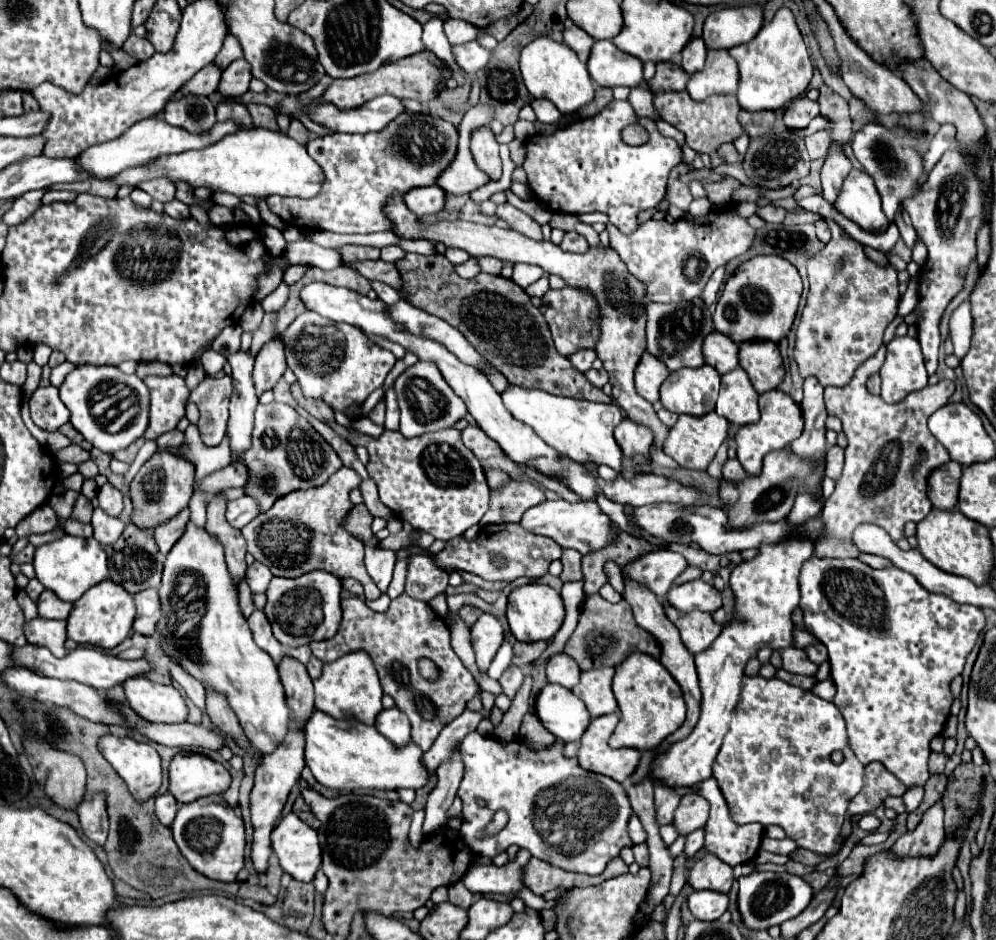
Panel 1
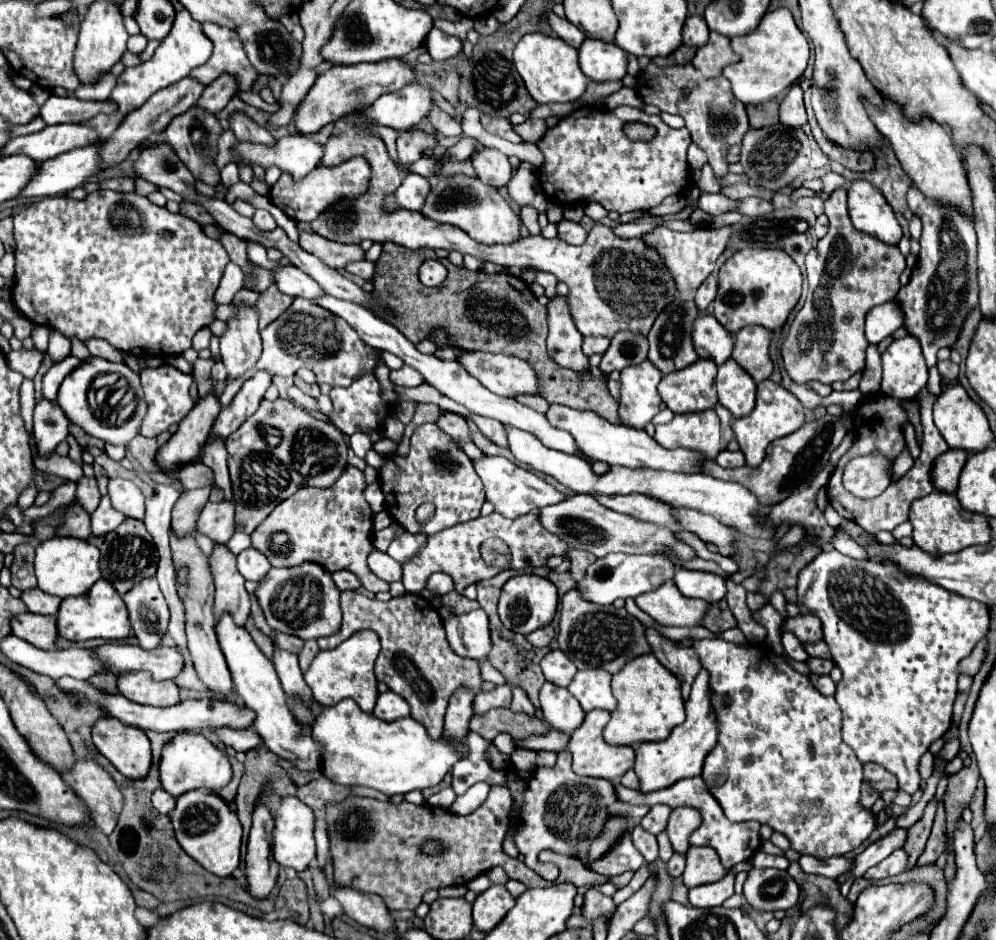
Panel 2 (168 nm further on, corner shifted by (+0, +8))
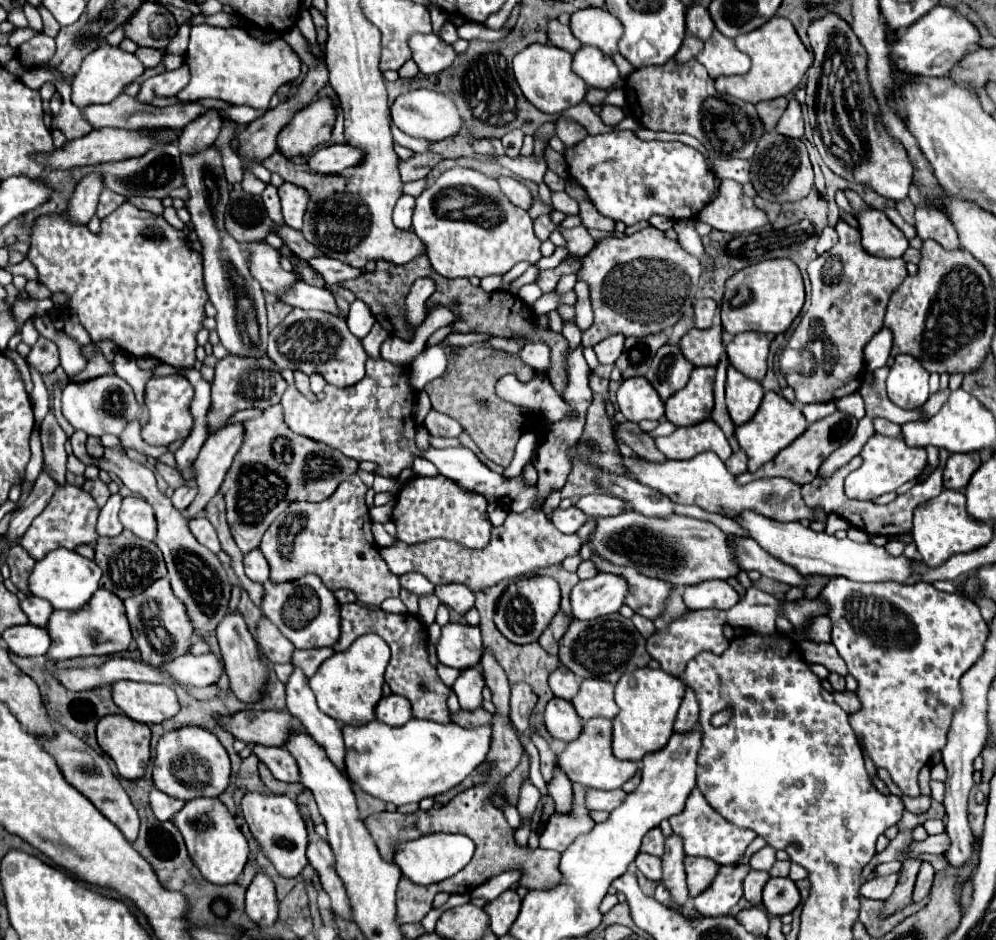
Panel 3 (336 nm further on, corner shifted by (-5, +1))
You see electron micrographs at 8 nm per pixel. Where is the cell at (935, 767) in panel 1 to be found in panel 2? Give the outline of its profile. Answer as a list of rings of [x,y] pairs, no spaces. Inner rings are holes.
[[[929,751],[921,757],[919,773],[921,773],[923,779],[929,779],[929,777],[931,777],[931,773],[933,773],[933,761],[935,761],[935,757],[933,757],[933,753],[929,753]]]

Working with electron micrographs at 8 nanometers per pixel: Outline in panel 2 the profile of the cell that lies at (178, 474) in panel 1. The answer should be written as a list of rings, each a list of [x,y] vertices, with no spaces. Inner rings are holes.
[[[215,397],[199,399],[199,403],[187,413],[187,417],[179,423],[177,433],[155,453],[155,465],[161,473],[169,473],[171,469],[179,469],[201,455],[201,445],[205,445],[209,431],[221,411],[221,405]]]

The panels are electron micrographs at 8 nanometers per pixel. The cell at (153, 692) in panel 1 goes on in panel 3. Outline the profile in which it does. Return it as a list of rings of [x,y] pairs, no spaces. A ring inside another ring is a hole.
[[[118,680],[112,684],[112,700],[128,718],[142,724],[158,724],[180,710],[174,688],[162,684]]]

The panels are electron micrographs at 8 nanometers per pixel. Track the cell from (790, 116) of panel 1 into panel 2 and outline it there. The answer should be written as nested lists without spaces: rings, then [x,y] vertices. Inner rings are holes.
[[[793,85],[785,99],[779,105],[779,119],[783,125],[789,127],[803,127],[807,125],[807,111],[803,105],[803,91],[799,85]]]

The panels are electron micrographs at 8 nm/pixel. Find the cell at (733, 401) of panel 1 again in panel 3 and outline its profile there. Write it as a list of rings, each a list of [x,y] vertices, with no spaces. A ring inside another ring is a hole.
[[[728,366],[728,378],[726,378],[726,406],[732,422],[736,426],[748,422],[764,396],[764,388],[760,382],[740,374],[732,366]]]

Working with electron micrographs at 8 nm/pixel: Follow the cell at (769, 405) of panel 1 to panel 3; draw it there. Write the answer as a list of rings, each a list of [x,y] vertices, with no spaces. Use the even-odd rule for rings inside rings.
[[[766,392],[764,400],[762,400],[762,404],[758,408],[758,412],[750,418],[750,422],[738,426],[736,432],[734,432],[740,448],[748,456],[748,470],[754,472],[762,464],[770,462],[782,448],[786,448],[788,444],[792,444],[806,430],[806,426],[808,426],[808,422],[804,418],[804,414],[794,404],[790,404],[788,400],[784,400],[776,392]]]

